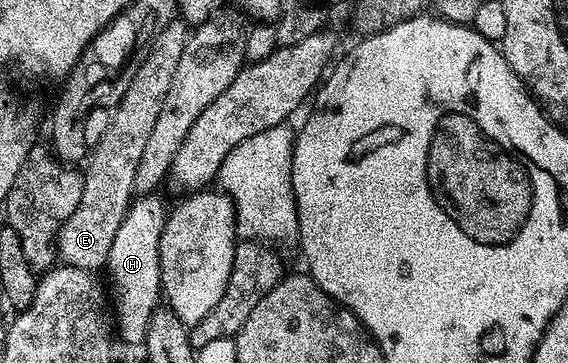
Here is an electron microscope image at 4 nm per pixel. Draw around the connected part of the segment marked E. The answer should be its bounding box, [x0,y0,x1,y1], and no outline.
[56,20,189,272]

